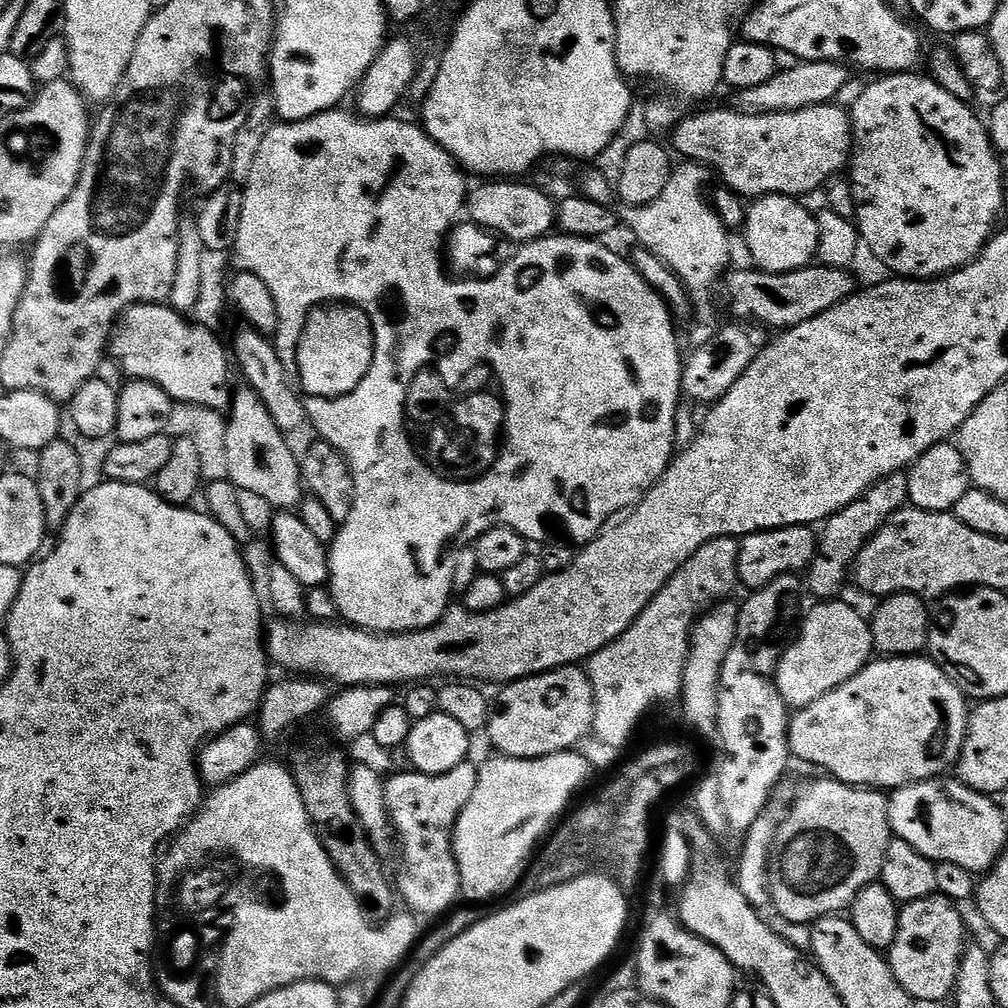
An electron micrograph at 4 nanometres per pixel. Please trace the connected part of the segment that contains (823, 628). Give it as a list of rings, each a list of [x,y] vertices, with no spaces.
[[[832,598],[827,602],[820,602],[812,613],[809,611],[803,617],[802,627],[793,640],[792,645],[784,651],[780,665],[776,671],[778,690],[782,698],[788,703],[789,709],[799,710],[810,706],[810,702],[818,702],[830,690],[842,686],[850,678],[854,678],[873,659],[874,645],[872,643],[872,625],[856,608],[843,604],[843,599]]]

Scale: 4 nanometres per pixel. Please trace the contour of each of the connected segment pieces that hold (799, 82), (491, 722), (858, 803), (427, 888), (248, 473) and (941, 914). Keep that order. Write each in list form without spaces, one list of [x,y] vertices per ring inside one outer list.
[[[805,60],[793,65],[793,68],[781,67],[774,78],[770,78],[770,82],[762,82],[762,86],[739,89],[735,93],[735,107],[741,112],[793,112],[835,101],[836,95],[848,84],[850,72],[843,64]]]
[[[580,666],[556,668],[525,680],[505,683],[488,714],[486,737],[501,756],[537,760],[556,752],[567,752],[592,732],[596,699],[587,671]]]
[[[823,779],[810,781],[797,794],[788,817],[779,821],[776,843],[772,845],[768,861],[772,883],[771,907],[776,907],[777,914],[792,924],[808,926],[823,916],[847,913],[860,891],[879,881],[882,862],[886,862],[886,850],[894,839],[888,817],[889,797],[883,791]]]
[[[471,759],[463,760],[454,770],[437,776],[407,770],[387,777],[384,793],[388,813],[398,841],[398,856],[400,852],[404,859],[404,877],[400,884],[398,880],[398,896],[417,912],[417,917],[443,917],[457,903],[455,900],[461,899],[460,871],[452,849],[452,835],[462,810],[466,810],[466,802],[474,795],[474,786],[478,786],[480,769],[472,763]]]
[[[247,386],[233,395],[226,413],[227,479],[236,485],[241,493],[258,495],[272,504],[276,510],[292,510],[305,499],[306,489],[300,478],[300,461],[288,445],[289,437],[270,418],[266,402]]]
[[[939,894],[915,900],[900,908],[898,934],[886,950],[886,959],[894,978],[913,1000],[936,1004],[953,995],[960,960],[964,957],[964,920],[957,901]]]

